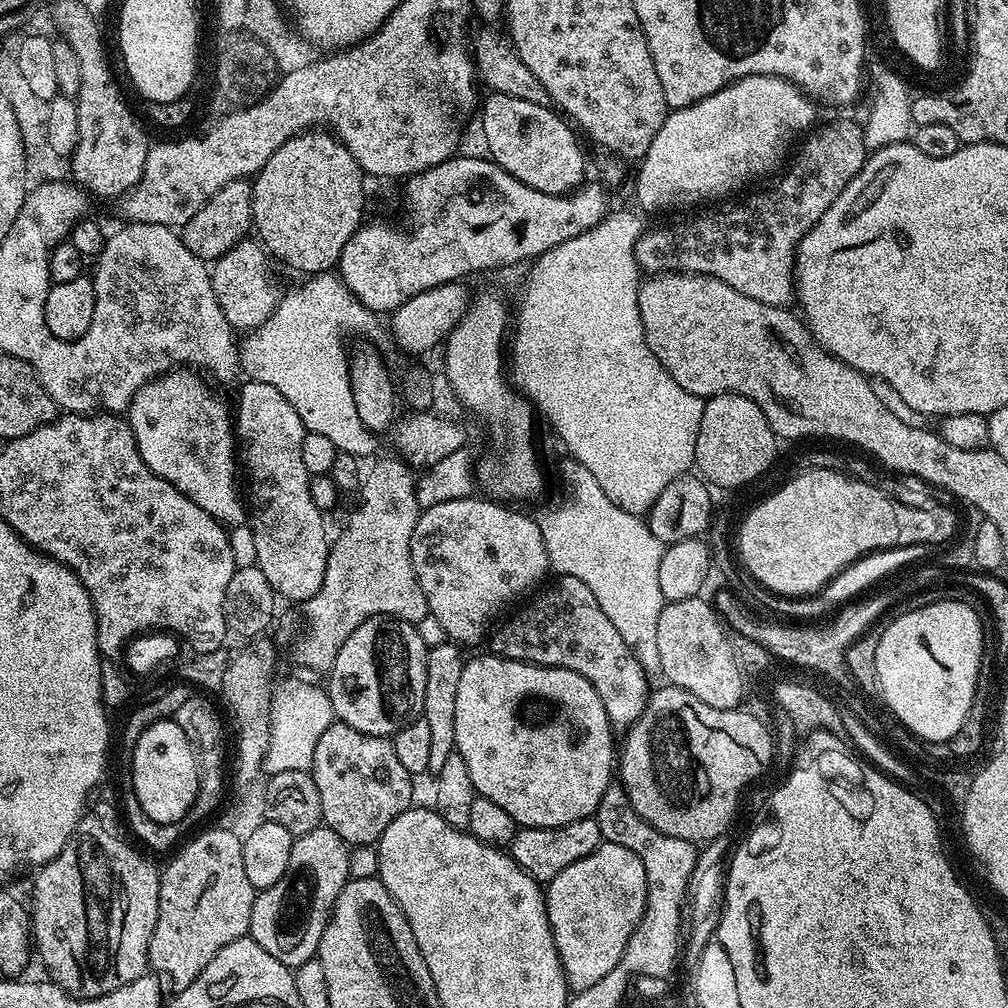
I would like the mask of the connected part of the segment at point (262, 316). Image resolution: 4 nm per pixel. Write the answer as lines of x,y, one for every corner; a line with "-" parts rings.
245,238
234,245
226,254
222,254
211,265
212,285
222,306
222,314
231,322
233,329
255,330
270,318
282,299
282,291
272,277
272,268
268,265
270,256
255,239

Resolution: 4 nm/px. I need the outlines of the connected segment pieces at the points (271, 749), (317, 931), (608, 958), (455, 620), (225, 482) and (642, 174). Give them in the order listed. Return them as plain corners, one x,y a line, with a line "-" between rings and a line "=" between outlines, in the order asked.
284,680
275,685
270,714
270,742
263,767
269,773
282,770
309,771
314,758
314,746
324,731
333,724
332,703
327,687
303,684
300,680
=
327,826
295,837
290,850
290,866
274,886
257,891
248,931
254,942
278,962
295,970
319,953
322,930
328,925
332,907
350,877
348,849
344,839
=
601,842
586,858
566,866
546,884
548,921
564,976
573,993
590,990
622,958
638,922
644,917
646,870
626,846
=
467,496
462,499
452,499
450,502
436,503
434,506
425,509
416,524
412,546
412,568
415,570
420,588
426,594
429,613
434,620
435,618
438,620
441,628
447,634
445,637
460,646
465,646
464,644
470,646
478,643
483,638
485,631
486,636
489,631
488,626
493,622
494,618
498,617
508,604
536,587
546,574
549,575
551,567
541,528
537,526
536,520
531,515
528,517
520,512
510,510
508,508
511,507
488,498
482,500
474,497
=
177,366
163,376
144,384
134,394
130,402
126,419
132,428
132,433
138,446
138,454
142,454
142,462
158,474
166,482
170,482
179,492
184,492
190,502
202,506
206,514
225,526
245,523
246,504
240,501
240,492
236,489
236,460
238,464
238,437
234,431
234,416
228,408
204,385
205,377
189,370
184,366
=
747,76
702,98
697,104
669,111
662,122
662,130
654,134
650,150
646,150
644,159
639,161
637,202
646,211
652,212
655,208
680,208
683,204
696,204
699,200
716,200
746,187
751,180
774,171
780,159
787,154
788,147
792,143
795,145
817,123
815,106
807,92
781,76

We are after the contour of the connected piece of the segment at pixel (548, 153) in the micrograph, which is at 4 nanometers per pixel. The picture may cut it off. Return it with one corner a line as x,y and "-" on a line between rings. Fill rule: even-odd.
499,94
489,97
485,104
483,101
478,117
492,163
518,178
518,182
542,190
542,194
566,196
585,183
584,152
576,141
577,133
563,115
543,104
522,102
522,98

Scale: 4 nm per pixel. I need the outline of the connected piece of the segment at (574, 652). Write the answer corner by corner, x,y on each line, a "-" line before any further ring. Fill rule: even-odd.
560,576
553,588
548,588
537,600
532,600
521,612
516,612
496,633
493,631
491,655
500,656
503,660
521,660
523,664
541,664
547,668
565,668
574,670
598,690
598,698
606,706
606,714
610,718
613,729
627,730
642,714
648,704
650,687
649,673
638,662
635,654
622,642
622,634
618,634
614,622
606,618
602,606
598,606
598,598
586,587
586,582
578,582
573,576

